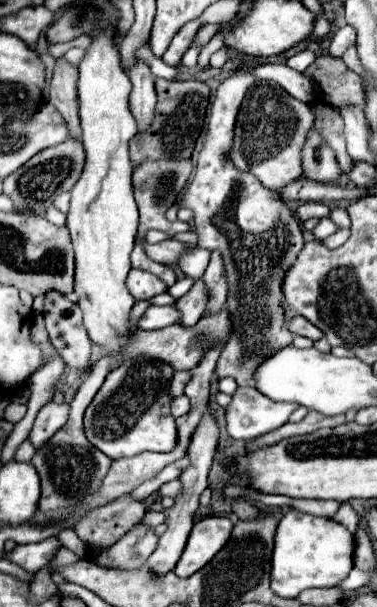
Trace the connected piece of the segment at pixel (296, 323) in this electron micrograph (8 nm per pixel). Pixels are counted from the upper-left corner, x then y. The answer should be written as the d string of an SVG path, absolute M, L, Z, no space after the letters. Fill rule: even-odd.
M295 314L291 320L289 320L289 330L291 330L291 334L295 334L295 336L305 336L305 338L311 338L311 340L319 340L319 338L323 338L323 332L317 328L317 326L313 326L311 322L307 322L303 316L299 316L299 314Z

